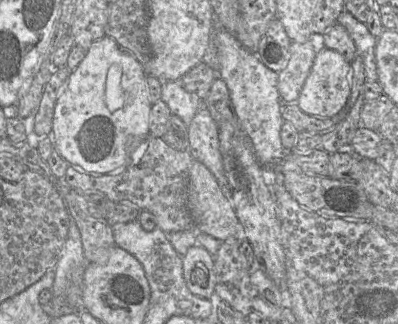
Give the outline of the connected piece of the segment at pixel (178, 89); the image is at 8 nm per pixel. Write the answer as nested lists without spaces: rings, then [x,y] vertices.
[[[181,79],[162,83],[161,101],[166,103],[173,115],[178,116],[188,126],[201,106],[202,100],[186,91]]]

